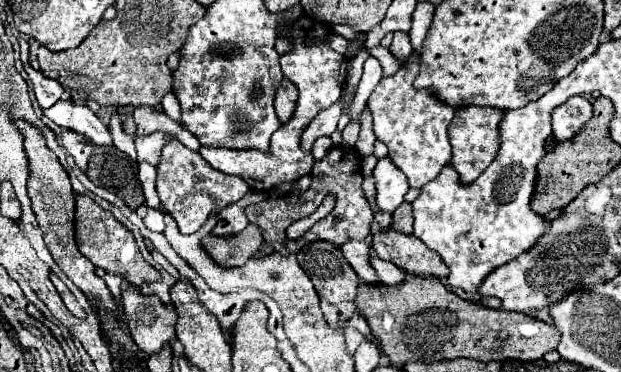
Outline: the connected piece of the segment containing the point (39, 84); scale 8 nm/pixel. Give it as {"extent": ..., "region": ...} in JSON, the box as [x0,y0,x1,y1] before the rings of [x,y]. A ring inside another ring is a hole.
{"extent":[19,38,63,108],"region":[[[19,38],[19,48],[21,48],[21,62],[23,62],[23,68],[33,84],[33,92],[35,92],[35,98],[39,102],[41,108],[49,108],[53,106],[57,100],[61,100],[63,96],[63,86],[57,82],[57,80],[51,80],[47,76],[43,76],[39,70],[33,70],[31,64],[29,64],[29,44],[27,44],[27,38]]]}

